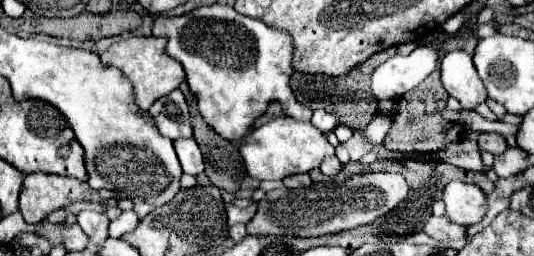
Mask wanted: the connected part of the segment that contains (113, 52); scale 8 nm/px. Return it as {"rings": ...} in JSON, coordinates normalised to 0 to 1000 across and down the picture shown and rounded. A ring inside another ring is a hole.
{"rings":[[[240,145],[240,152],[228,152],[213,176],[206,176],[191,215],[187,215],[191,246],[195,254],[213,254],[221,262],[251,332],[251,363],[255,363],[255,402],[266,434],[277,434],[281,410],[315,371],[318,355],[326,355],[345,309],[345,270],[341,254],[322,230],[315,207],[311,207],[311,152],[307,145]]]}

